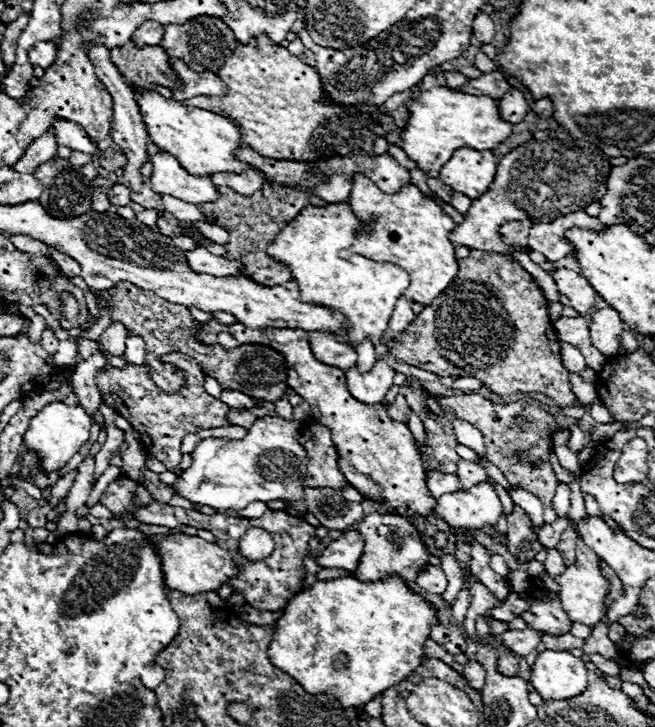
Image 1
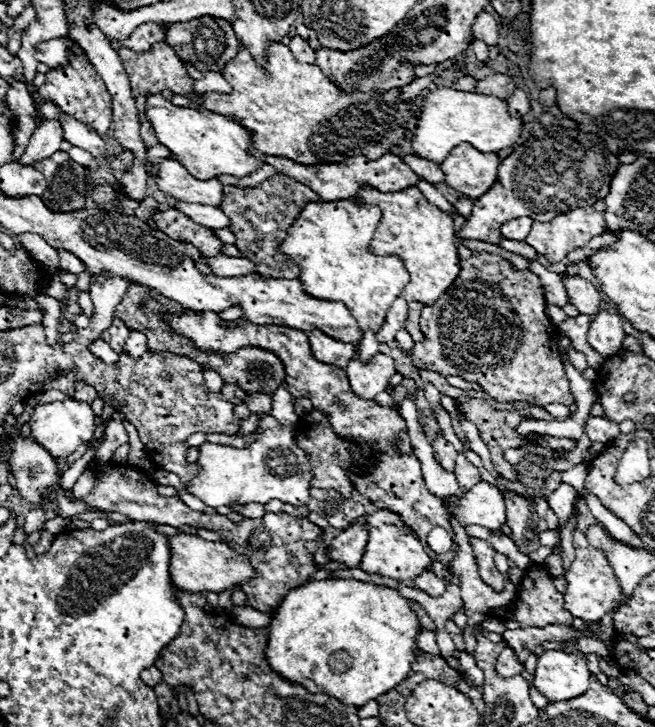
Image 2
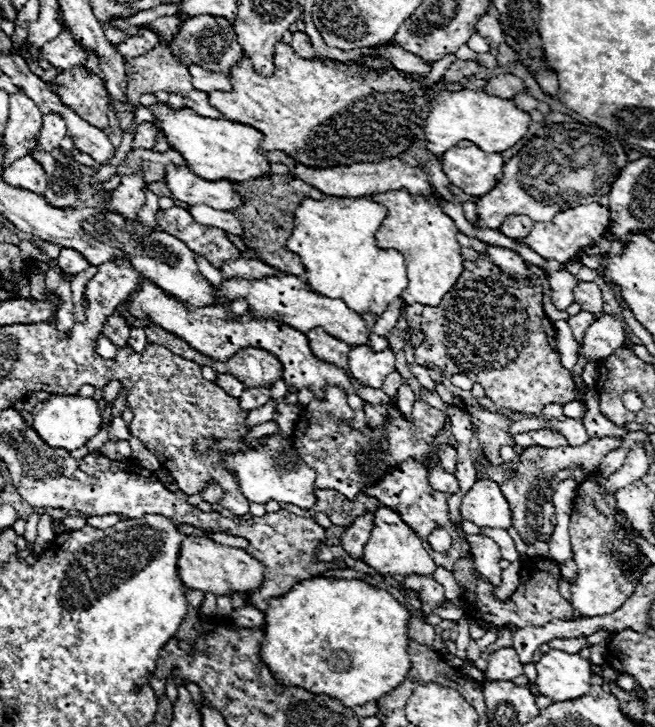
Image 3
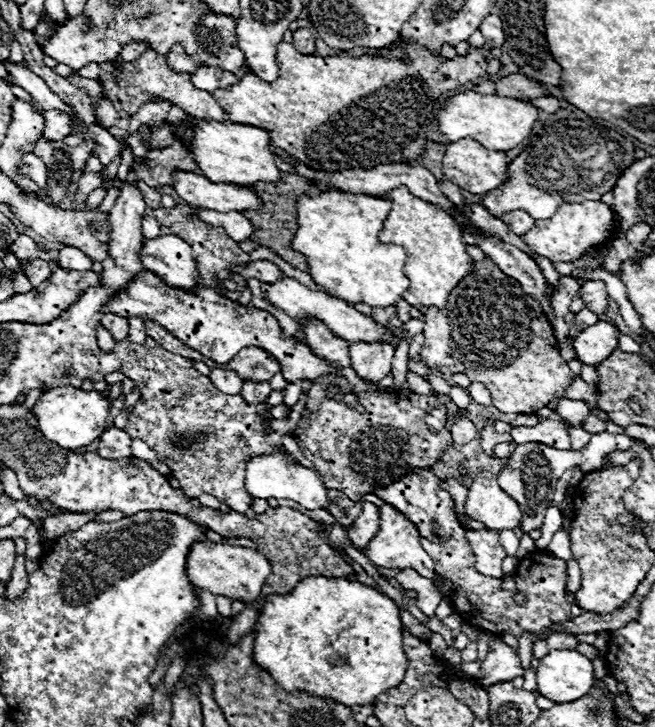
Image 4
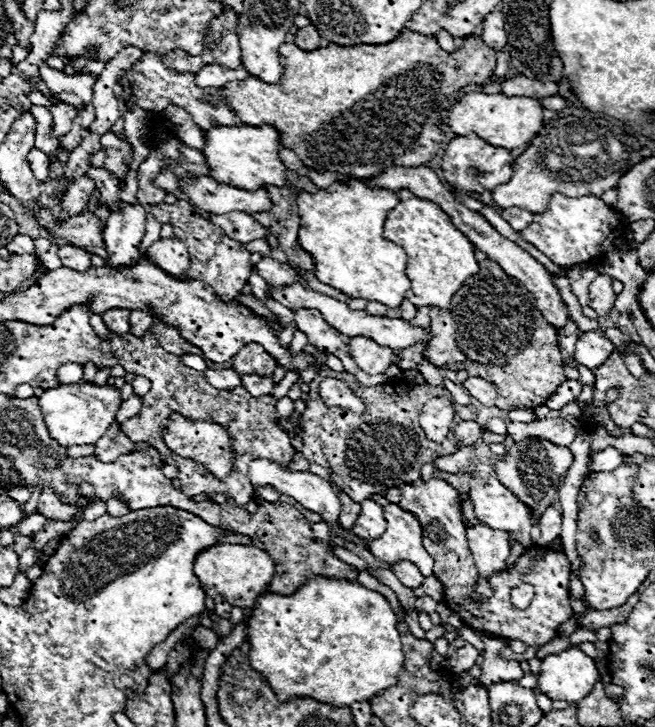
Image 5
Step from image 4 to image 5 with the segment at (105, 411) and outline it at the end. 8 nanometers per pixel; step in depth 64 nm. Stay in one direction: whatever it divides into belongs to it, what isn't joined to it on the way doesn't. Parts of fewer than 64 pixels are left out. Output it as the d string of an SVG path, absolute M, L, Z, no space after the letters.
M72 384L72 386L58 386L52 390L44 390L38 398L40 410L46 420L50 436L60 446L74 446L74 444L96 444L100 436L116 422L116 414L122 406L120 390L114 384Z

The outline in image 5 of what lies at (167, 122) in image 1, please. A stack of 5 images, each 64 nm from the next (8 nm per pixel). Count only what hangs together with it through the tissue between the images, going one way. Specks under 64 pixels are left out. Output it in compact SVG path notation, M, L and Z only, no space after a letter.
M214 126L206 132L206 160L210 164L210 176L230 186L242 186L246 190L258 190L266 184L284 186L288 168L280 160L280 132L272 126Z

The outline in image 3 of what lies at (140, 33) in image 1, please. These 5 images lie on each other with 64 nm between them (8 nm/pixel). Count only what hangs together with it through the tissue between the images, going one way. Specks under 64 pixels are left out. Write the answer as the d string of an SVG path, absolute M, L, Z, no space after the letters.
M146 30L140 36L130 36L122 44L118 44L118 52L124 58L136 58L140 54L146 54L156 46L156 34L152 30Z

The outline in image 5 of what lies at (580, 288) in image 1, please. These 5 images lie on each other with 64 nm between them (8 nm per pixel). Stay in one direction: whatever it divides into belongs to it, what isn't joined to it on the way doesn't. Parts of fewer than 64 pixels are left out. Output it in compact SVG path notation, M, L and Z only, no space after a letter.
M600 274L594 278L590 284L590 306L600 314L608 316L610 310L614 308L616 294L612 290L612 278L608 274Z

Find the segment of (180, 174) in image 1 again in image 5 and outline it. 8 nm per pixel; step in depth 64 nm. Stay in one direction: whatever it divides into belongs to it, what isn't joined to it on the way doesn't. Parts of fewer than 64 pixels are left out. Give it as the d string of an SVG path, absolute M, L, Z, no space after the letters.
M210 176L186 180L182 184L182 192L192 200L190 204L212 214L260 214L272 208L272 200L266 190L242 190L230 184L222 184Z

